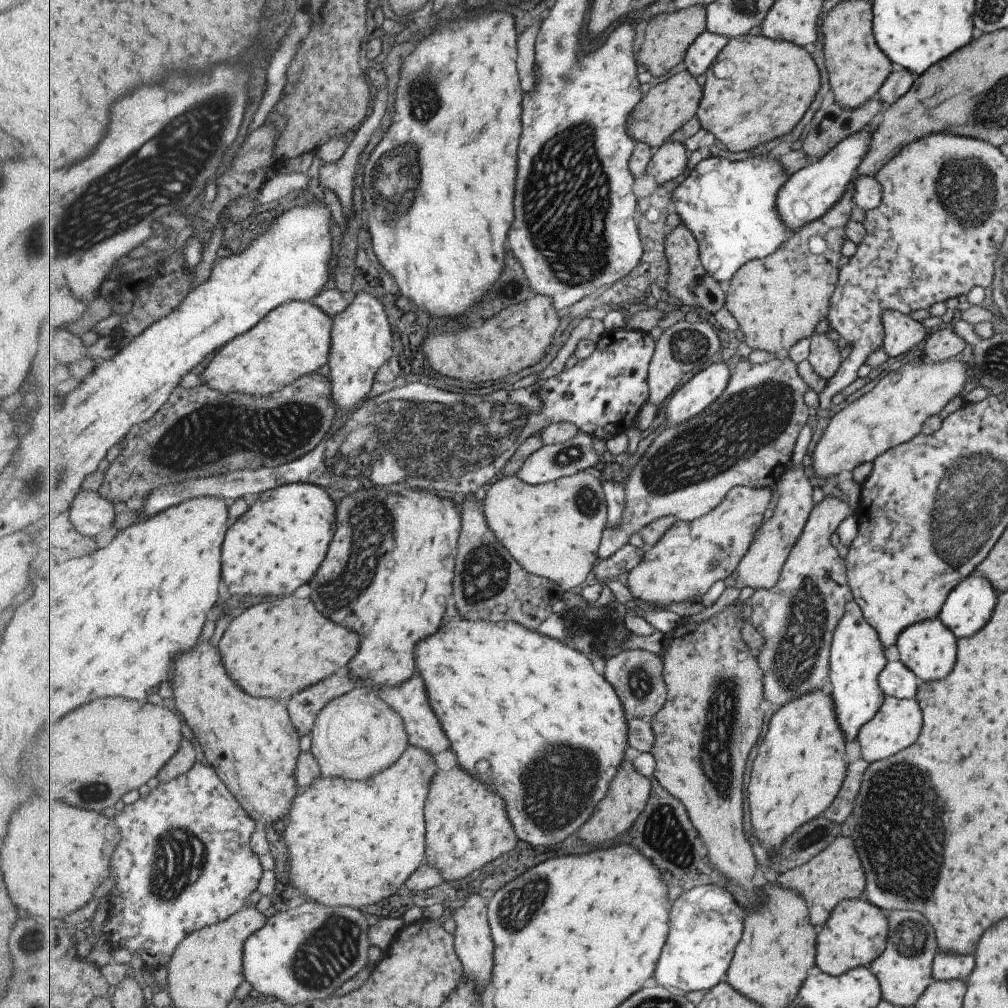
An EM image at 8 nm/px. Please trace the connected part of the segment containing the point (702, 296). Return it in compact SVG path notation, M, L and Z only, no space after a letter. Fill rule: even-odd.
M680 224L677 228L668 231L666 237L665 251L669 273L662 285L664 296L668 301L685 304L685 306L694 305L712 315L726 306L726 287L717 278L713 278L705 268L700 257L700 244L697 242L695 234L685 224Z

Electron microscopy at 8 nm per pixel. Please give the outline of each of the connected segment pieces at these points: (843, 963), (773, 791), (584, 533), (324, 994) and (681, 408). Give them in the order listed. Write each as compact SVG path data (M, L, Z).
M858 899L839 902L839 906L835 906L835 914L827 918L827 926L819 930L815 966L831 976L839 976L858 966L867 966L883 952L886 940L887 920L883 910Z
M816 689L809 690L805 696L801 698L795 698L791 702L787 702L785 706L777 708L779 712L773 714L769 724L769 732L765 734L763 742L759 744L759 750L757 750L757 758L755 758L755 764L753 764L753 770L751 770L751 784L749 784L749 804L751 804L751 810L753 810L753 830L755 830L755 836L763 842L763 844L773 844L771 848L773 850L781 850L781 846L787 842L787 838L791 838L801 826L806 825L811 818L821 815L821 812L833 802L837 790L841 788L841 780L845 776L845 766L843 766L843 732L842 728L839 727L838 718L836 717L834 699L831 698L829 690L827 689Z
M598 471L535 486L517 475L501 477L490 486L483 503L489 528L527 572L557 582L566 592L590 582L607 528L607 497Z
M310 901L293 909L277 913L246 943L243 954L245 980L253 986L258 1000L281 1000L295 1006L309 1000L318 1001L333 996L347 980L367 966L371 939L366 912L356 907L323 906Z
M715 362L695 374L689 382L676 390L665 408L666 421L681 424L697 414L705 412L713 402L725 393L730 385L732 369L725 362Z

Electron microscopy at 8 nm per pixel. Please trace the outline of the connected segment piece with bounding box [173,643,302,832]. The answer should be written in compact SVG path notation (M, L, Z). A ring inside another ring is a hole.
M197 644L187 654L181 654L179 662L175 662L173 676L176 708L185 723L192 729L193 736L200 743L207 761L217 771L219 778L225 782L231 794L243 804L247 814L251 814L255 818L259 828L265 828L266 832L270 832L271 826L277 820L287 816L289 808L294 804L295 797L301 793L298 780L295 778L299 757L302 756L301 748L299 748L301 736L291 720L288 707L280 700L255 698L255 696L247 694L245 690L241 690L231 680L217 645Z

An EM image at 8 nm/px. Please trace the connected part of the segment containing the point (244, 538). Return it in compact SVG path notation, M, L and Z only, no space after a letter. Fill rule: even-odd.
M293 483L275 490L260 494L256 502L249 507L249 512L245 516L239 518L237 524L233 524L226 534L226 541L222 548L222 582L228 586L231 595L237 596L287 596L293 594L297 588L301 588L303 584L311 582L311 578L317 574L317 570L321 568L321 562L325 560L325 556L329 552L331 543L334 541L335 533L338 526L338 505L331 499L325 488L311 484L311 483Z

